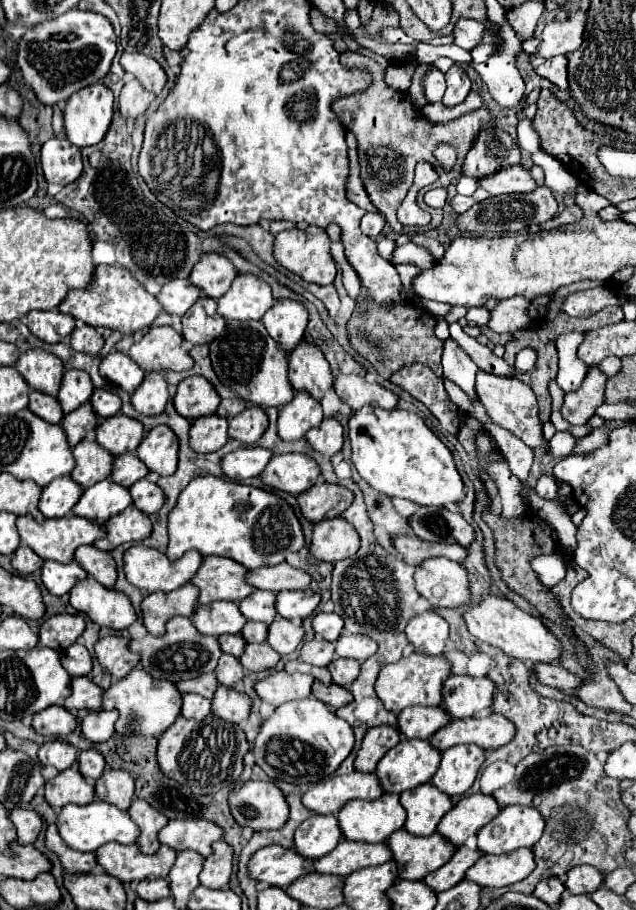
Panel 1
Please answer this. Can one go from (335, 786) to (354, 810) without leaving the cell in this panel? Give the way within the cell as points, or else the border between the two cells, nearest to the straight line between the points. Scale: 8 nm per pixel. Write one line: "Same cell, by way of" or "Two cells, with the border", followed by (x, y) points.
Two cells, with the border (337, 816), (340, 809), (348, 801), (373, 801), (381, 797), (383, 792)

